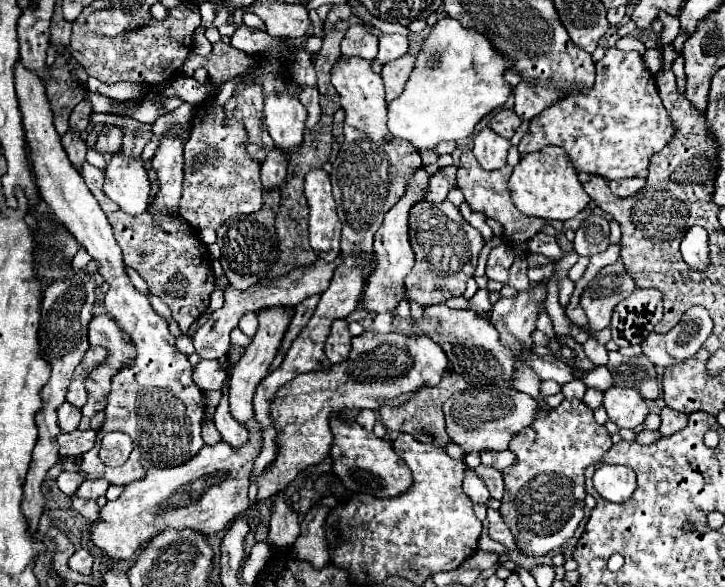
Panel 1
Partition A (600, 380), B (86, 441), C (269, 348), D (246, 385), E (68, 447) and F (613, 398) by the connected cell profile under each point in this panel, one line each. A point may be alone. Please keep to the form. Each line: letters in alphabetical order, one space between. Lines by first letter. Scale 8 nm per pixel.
A
B E
C D
F

